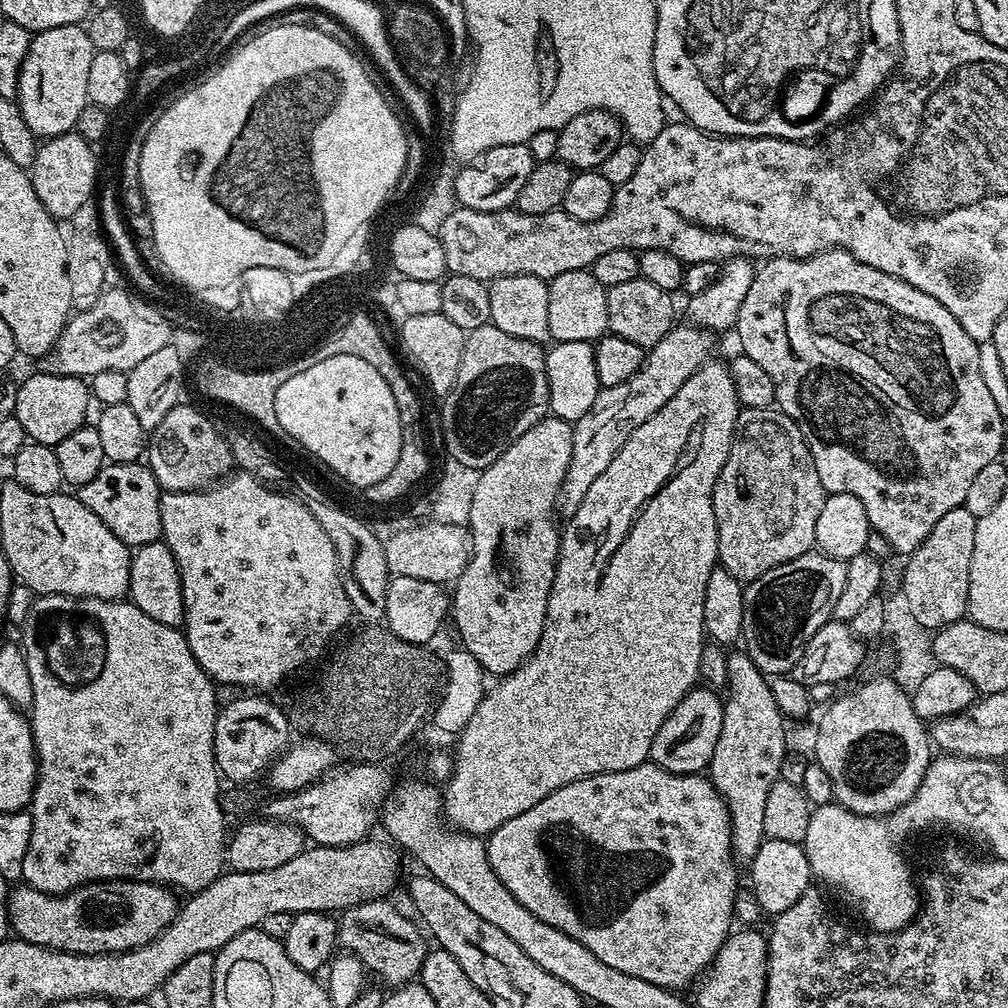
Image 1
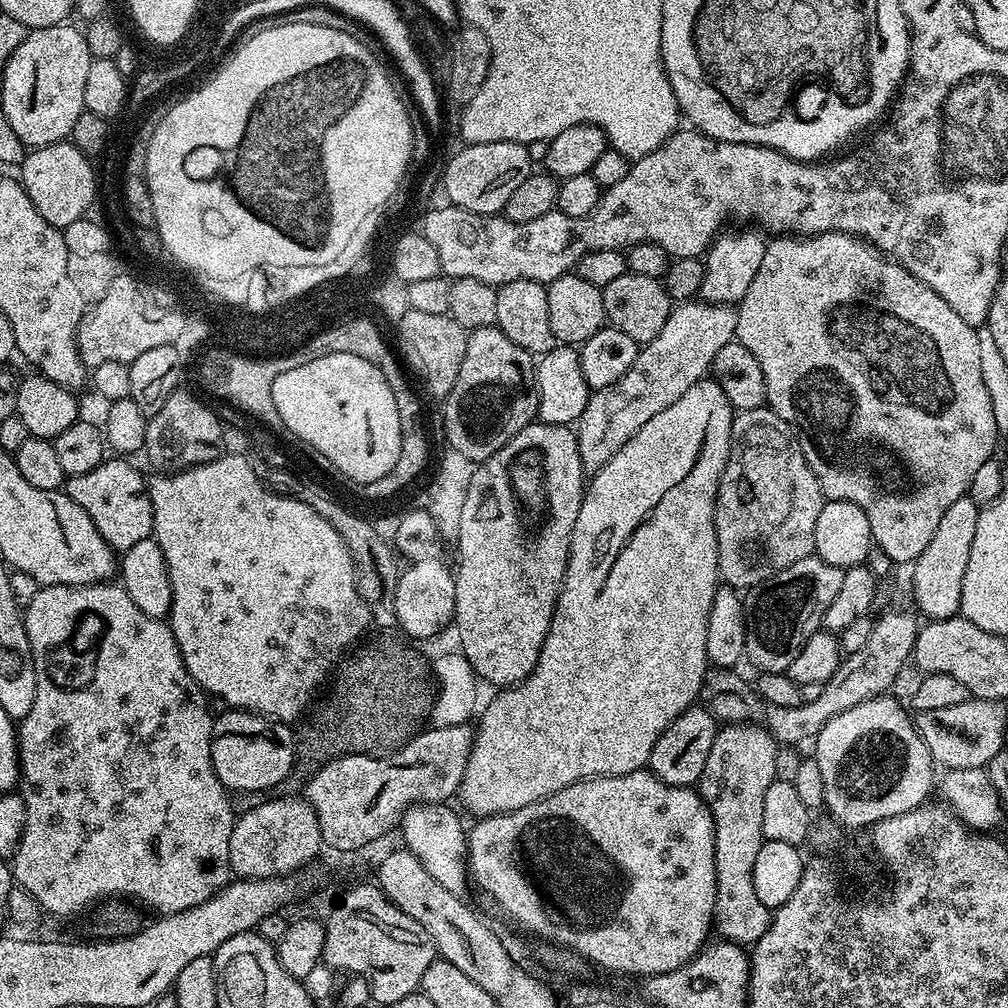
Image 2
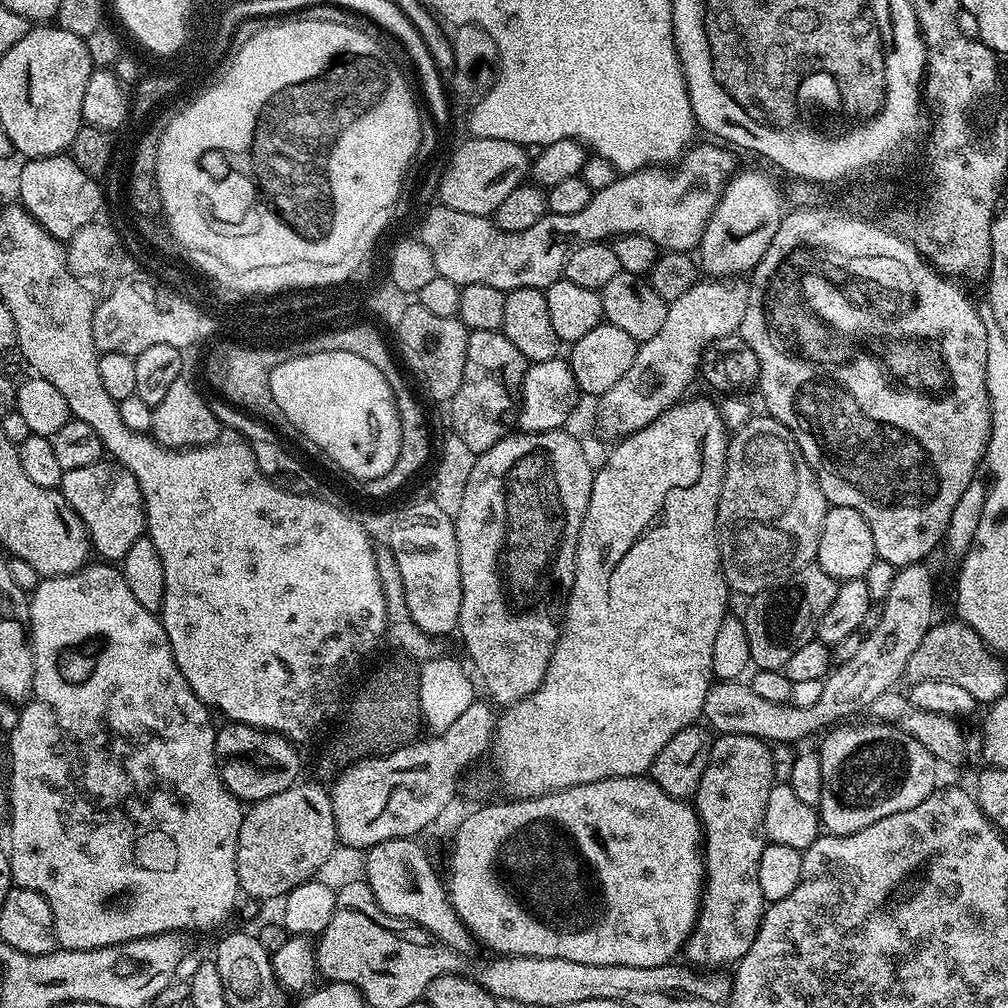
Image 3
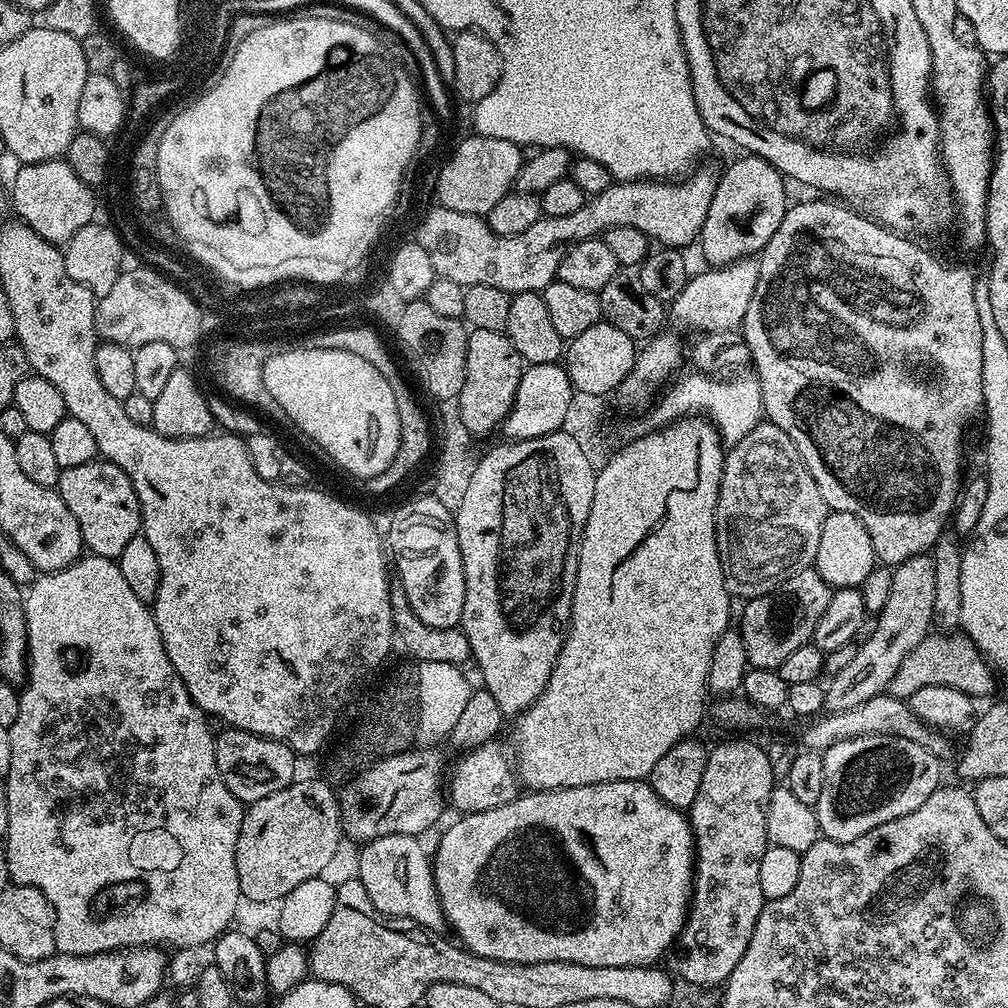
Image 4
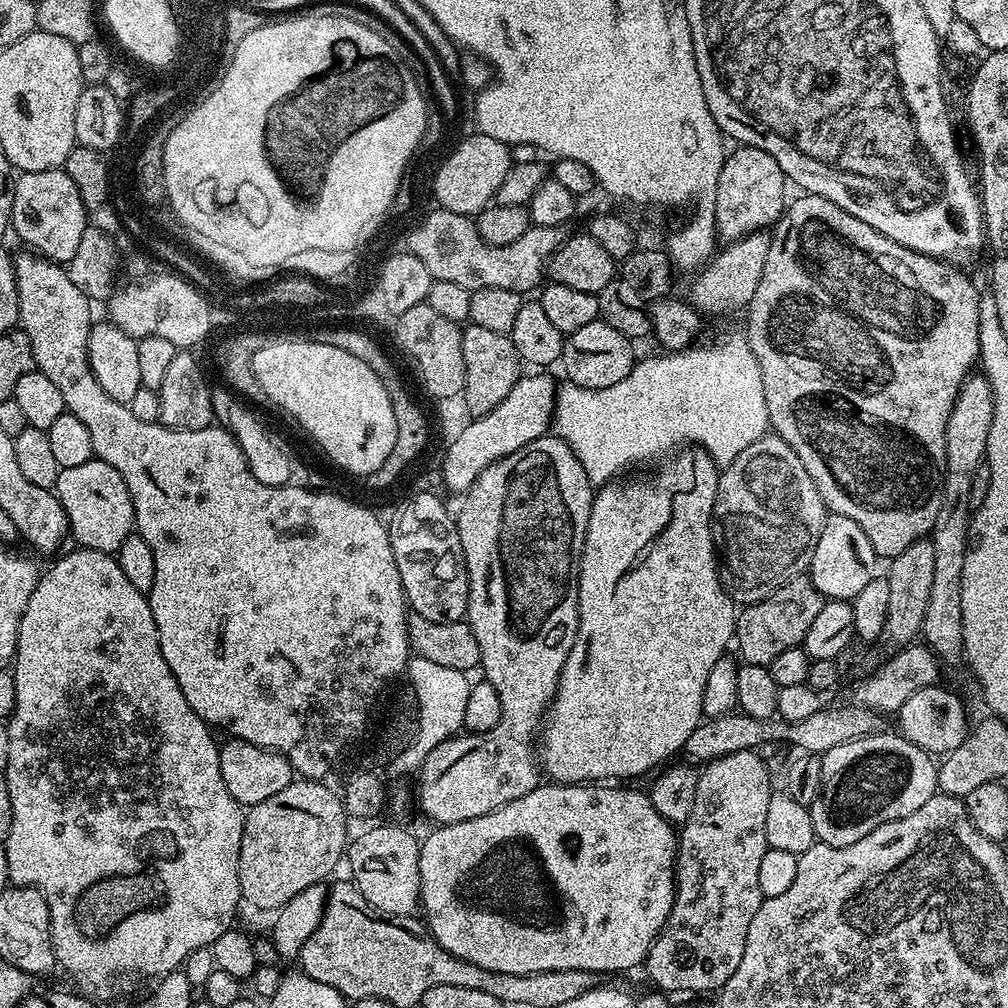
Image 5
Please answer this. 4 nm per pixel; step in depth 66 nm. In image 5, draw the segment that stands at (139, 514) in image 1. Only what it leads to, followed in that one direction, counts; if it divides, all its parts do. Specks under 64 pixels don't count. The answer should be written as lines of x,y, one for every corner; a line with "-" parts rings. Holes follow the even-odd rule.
93,458
90,462
82,462
82,466
62,468
54,491
68,519
71,539
76,539
75,543
79,547
115,554
122,546
122,542
126,542
126,538
133,535
136,515
130,498
130,490
126,490
126,482
122,482
122,474
118,474
114,466

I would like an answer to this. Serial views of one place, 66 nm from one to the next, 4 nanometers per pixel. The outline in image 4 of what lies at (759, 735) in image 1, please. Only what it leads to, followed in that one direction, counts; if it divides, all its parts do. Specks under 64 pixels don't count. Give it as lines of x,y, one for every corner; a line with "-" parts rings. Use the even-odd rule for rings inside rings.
728,740
709,751
706,770
702,770
702,782
690,809
694,841
692,898
684,929
676,937
675,951
667,957
667,967
673,977
681,981
684,979
688,984
720,986
727,981
734,966
742,962
742,954
746,954
746,946
750,946
750,934
754,934
758,914
762,914
766,903
758,882
758,866
762,866
762,854
769,846
766,814
770,794
777,784
777,778
770,770
770,758
763,747
759,748
748,740

